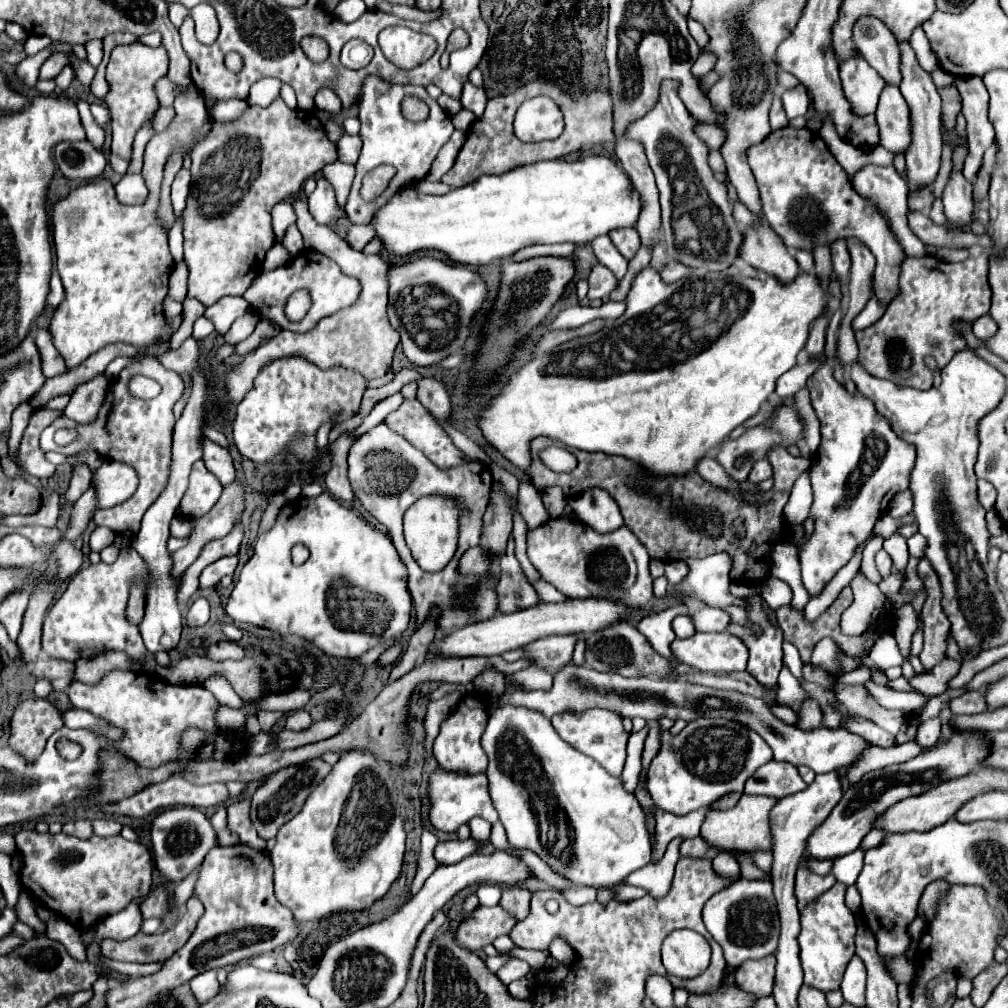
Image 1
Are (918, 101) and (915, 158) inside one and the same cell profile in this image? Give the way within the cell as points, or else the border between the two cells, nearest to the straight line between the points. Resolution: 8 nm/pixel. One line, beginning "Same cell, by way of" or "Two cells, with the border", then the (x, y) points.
Same cell, by way of (914, 149)

